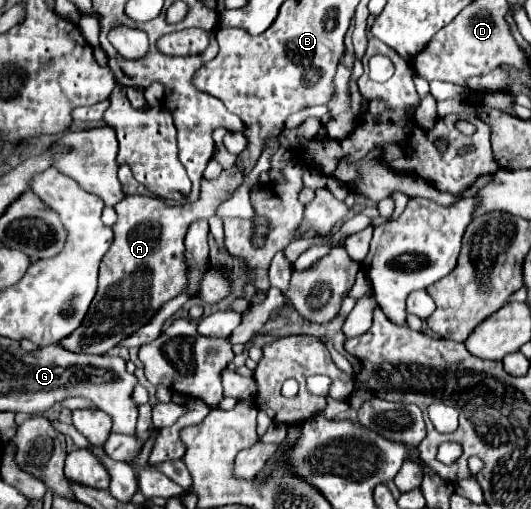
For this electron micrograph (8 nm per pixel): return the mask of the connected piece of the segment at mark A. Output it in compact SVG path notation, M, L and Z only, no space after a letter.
M232 167L228 171L222 171L218 179L202 181L202 193L200 199L186 205L168 205L162 199L146 197L146 195L128 195L120 203L114 205L118 213L118 221L114 225L114 243L110 251L104 255L100 263L100 283L94 297L94 303L90 305L90 311L86 313L86 319L82 321L82 327L74 331L74 335L68 335L62 339L62 347L66 347L72 353L90 353L90 355L102 355L110 351L116 343L132 335L136 329L148 323L148 317L152 317L162 303L174 299L182 293L186 287L186 259L184 259L184 239L188 226L198 219L209 219L216 214L216 209L222 201L226 201L236 187L242 183L242 173Z

